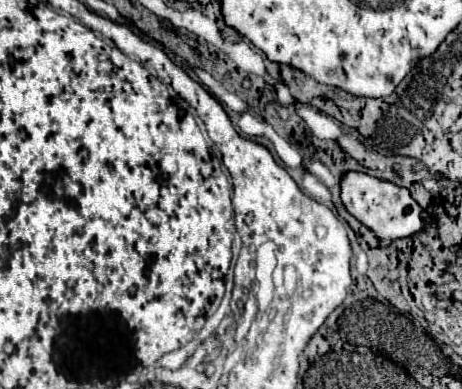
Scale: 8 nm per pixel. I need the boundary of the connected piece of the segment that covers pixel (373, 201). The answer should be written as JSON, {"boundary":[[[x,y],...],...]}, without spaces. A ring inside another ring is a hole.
{"boundary":[[[350,171],[342,177],[342,195],[340,197],[342,197],[342,203],[346,205],[346,209],[360,223],[364,223],[368,229],[372,229],[382,245],[388,245],[390,241],[394,241],[398,237],[410,237],[424,229],[424,221],[420,217],[420,213],[424,209],[412,199],[410,191],[404,187],[396,187],[388,181],[380,181],[376,177]]]}

